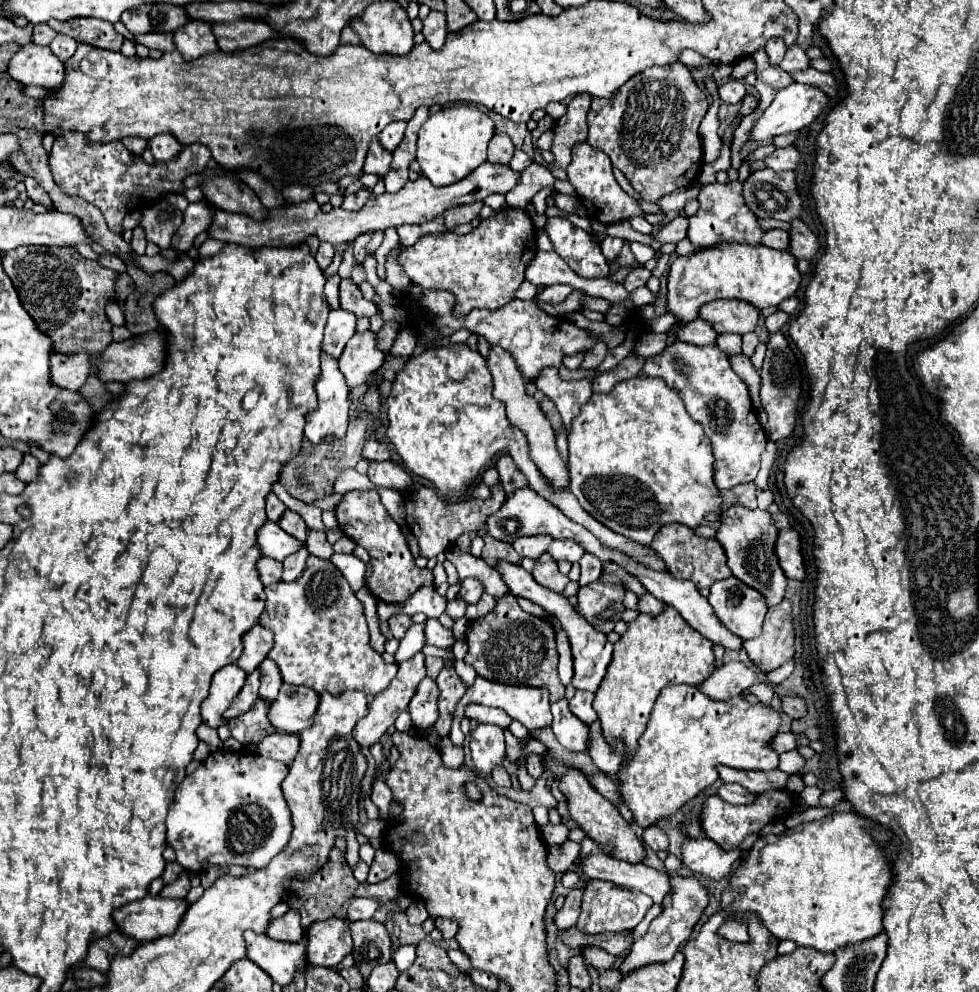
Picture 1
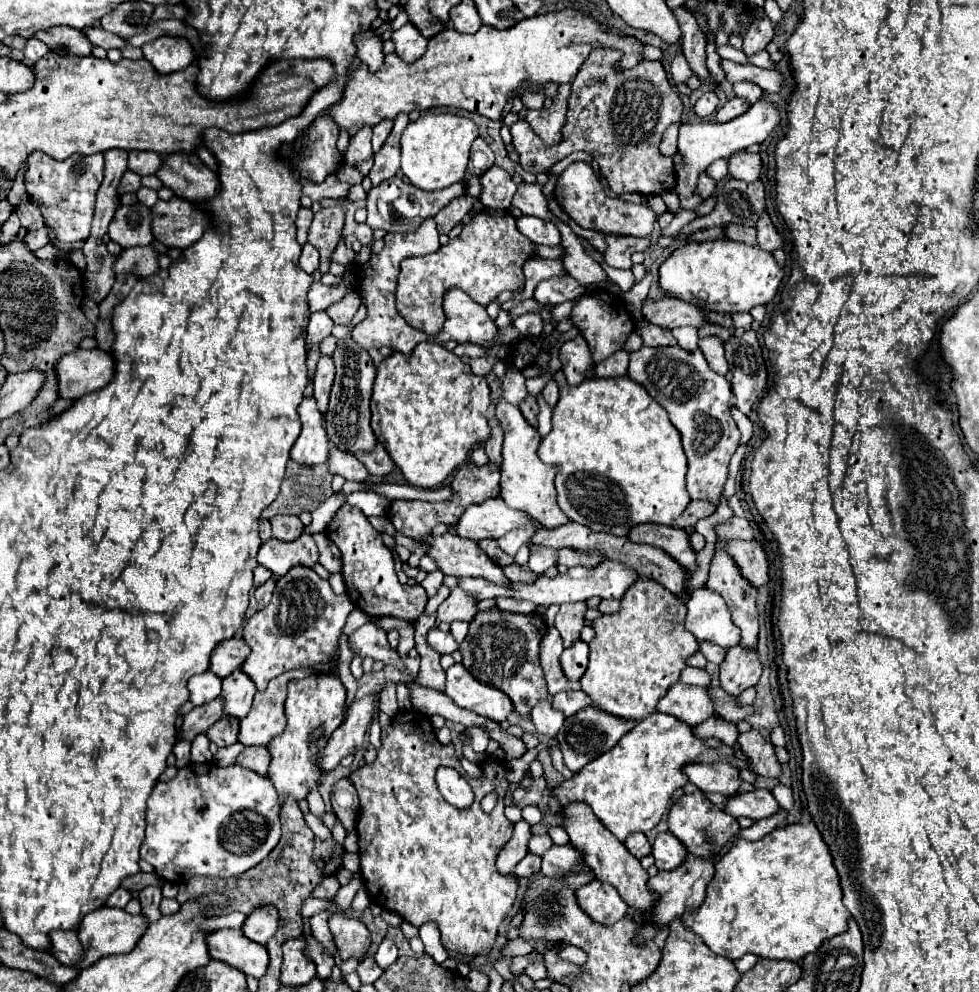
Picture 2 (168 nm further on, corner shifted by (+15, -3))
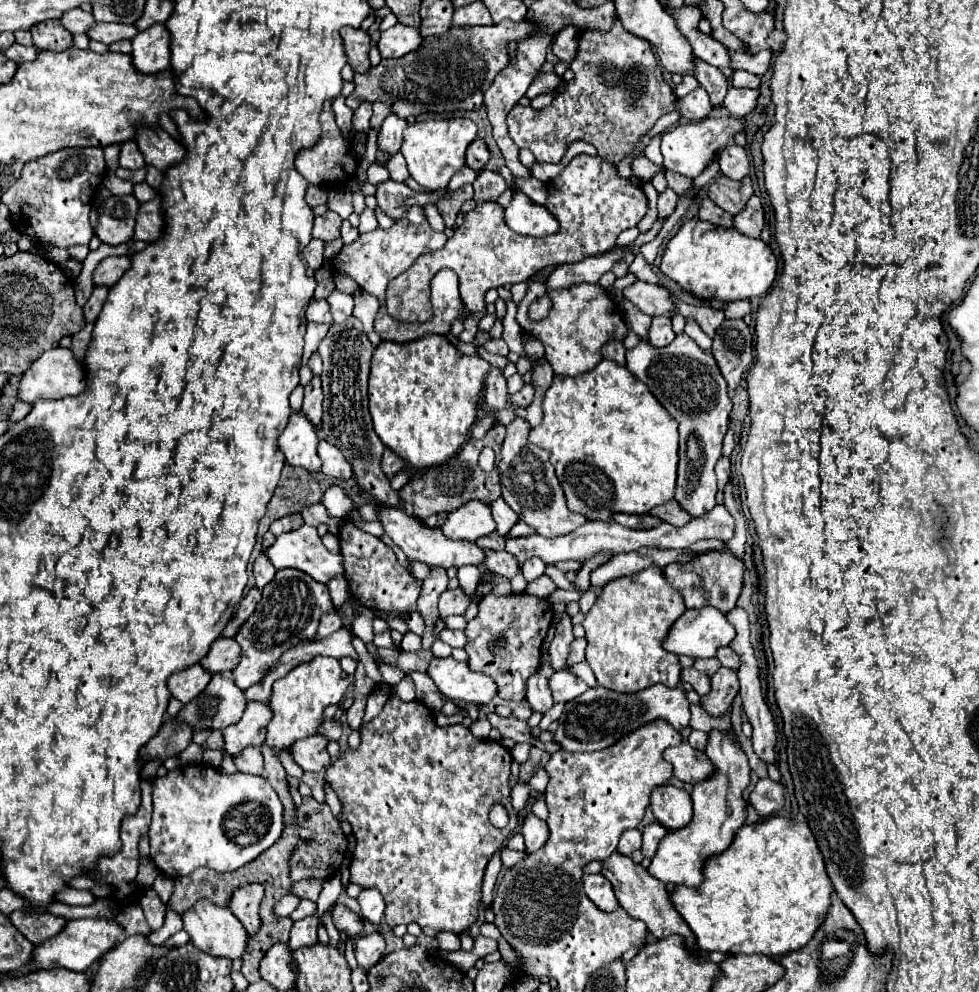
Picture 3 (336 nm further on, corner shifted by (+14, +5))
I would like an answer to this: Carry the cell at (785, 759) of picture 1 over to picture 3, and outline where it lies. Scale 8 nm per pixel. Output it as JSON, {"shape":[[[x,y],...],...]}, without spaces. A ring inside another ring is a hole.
{"shape":[[[712,729],[708,733],[708,745],[704,753],[714,763],[714,775],[710,775],[700,783],[694,783],[694,791],[690,793],[694,803],[692,821],[690,825],[680,827],[678,831],[666,833],[666,839],[662,839],[656,857],[652,859],[652,865],[648,869],[650,875],[654,875],[664,883],[698,887],[704,879],[702,875],[704,861],[712,855],[726,851],[734,841],[736,831],[746,821],[746,803],[742,799],[742,793],[750,783],[750,767],[746,753],[740,749],[734,737],[718,729]]]}

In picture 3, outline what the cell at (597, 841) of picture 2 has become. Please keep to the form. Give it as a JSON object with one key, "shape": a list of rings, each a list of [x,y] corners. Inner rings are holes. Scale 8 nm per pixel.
{"shape":[[[612,853],[604,861],[602,875],[612,883],[620,907],[628,915],[634,915],[634,919],[644,921],[648,927],[648,933],[652,933],[656,939],[664,939],[668,935],[680,935],[686,943],[686,949],[692,951],[694,933],[690,931],[690,927],[686,927],[686,921],[678,915],[678,911],[674,911],[674,907],[670,903],[670,895],[664,889],[664,883],[660,879],[654,879],[642,865],[636,865],[630,857],[624,857],[620,853]]]}

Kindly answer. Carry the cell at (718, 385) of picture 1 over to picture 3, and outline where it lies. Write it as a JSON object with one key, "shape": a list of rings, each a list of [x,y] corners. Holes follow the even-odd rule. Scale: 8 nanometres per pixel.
{"shape":[[[678,333],[666,347],[652,347],[648,341],[640,341],[634,349],[626,351],[626,369],[648,385],[660,405],[678,421],[680,431],[680,463],[674,501],[690,515],[702,517],[714,505],[716,497],[716,473],[714,465],[720,459],[722,439],[728,429],[728,415],[732,401],[728,397],[726,381],[710,353],[704,353],[686,333]]]}

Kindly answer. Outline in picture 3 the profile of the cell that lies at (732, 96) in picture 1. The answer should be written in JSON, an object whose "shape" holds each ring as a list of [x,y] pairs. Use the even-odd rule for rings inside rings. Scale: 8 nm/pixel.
{"shape":[[[696,87],[692,93],[678,99],[676,109],[680,111],[682,119],[686,119],[686,121],[700,121],[700,119],[706,119],[710,115],[712,105],[710,105],[706,91],[702,87]]]}

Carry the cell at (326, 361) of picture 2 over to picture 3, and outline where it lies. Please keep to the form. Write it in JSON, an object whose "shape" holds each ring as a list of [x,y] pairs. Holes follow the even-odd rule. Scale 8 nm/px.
{"shape":[[[312,377],[312,381],[304,387],[304,403],[302,403],[302,415],[314,423],[314,427],[320,427],[322,421],[322,389],[320,389],[320,377]]]}

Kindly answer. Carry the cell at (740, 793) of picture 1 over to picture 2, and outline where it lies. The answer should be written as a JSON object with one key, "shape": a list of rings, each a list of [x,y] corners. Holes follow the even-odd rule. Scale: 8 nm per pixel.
{"shape":[[[755,789],[751,793],[741,793],[727,797],[725,811],[733,817],[751,817],[751,819],[763,819],[773,815],[779,809],[773,795],[769,795],[767,789]],[[771,805],[771,811],[769,811]]]}

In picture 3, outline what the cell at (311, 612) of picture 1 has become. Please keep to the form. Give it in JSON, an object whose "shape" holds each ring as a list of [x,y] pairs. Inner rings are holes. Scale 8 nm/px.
{"shape":[[[280,569],[276,577],[262,589],[262,599],[258,601],[256,611],[234,637],[242,647],[240,665],[232,671],[236,687],[248,689],[256,685],[284,651],[304,639],[310,639],[318,629],[320,617],[330,611],[334,611],[334,607],[326,585],[314,581],[310,575],[298,569]]]}

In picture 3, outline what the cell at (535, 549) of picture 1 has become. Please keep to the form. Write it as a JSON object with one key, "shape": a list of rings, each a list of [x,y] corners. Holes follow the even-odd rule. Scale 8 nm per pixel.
{"shape":[[[498,497],[494,503],[490,503],[492,509],[492,517],[496,521],[496,531],[498,535],[506,537],[506,533],[512,529],[512,525],[518,521],[518,515],[514,511],[510,511],[510,507],[506,505],[506,501],[502,497]]]}

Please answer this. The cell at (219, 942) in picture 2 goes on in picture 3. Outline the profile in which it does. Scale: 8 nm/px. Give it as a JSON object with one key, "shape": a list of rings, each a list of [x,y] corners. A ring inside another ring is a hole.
{"shape":[[[200,899],[196,901],[190,909],[186,909],[182,913],[182,921],[184,921],[184,929],[188,931],[192,943],[204,951],[210,953],[214,957],[228,957],[228,959],[242,959],[244,951],[246,951],[246,939],[248,933],[244,931],[244,927],[238,923],[238,919],[234,919],[234,915],[228,911],[228,907],[216,905],[208,899]]]}

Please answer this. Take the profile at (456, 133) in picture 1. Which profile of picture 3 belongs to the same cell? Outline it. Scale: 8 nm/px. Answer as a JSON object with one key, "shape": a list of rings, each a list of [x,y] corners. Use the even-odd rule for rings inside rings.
{"shape":[[[428,119],[428,121],[420,121],[420,123],[414,123],[414,125],[408,125],[404,129],[402,149],[400,151],[402,151],[402,155],[404,155],[406,163],[408,163],[410,177],[418,185],[422,185],[424,189],[440,193],[440,191],[446,191],[446,185],[452,179],[452,175],[466,165],[466,149],[468,149],[468,145],[474,139],[476,139],[476,125],[470,119]]]}

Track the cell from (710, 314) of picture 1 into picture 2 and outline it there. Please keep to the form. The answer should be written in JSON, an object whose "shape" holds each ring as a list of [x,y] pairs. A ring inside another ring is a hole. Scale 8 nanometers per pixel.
{"shape":[[[663,297],[659,301],[647,299],[643,303],[643,315],[653,325],[659,325],[665,329],[683,327],[683,325],[691,325],[691,327],[699,329],[709,323],[707,315],[701,309],[697,309],[691,303],[681,301],[677,297]]]}

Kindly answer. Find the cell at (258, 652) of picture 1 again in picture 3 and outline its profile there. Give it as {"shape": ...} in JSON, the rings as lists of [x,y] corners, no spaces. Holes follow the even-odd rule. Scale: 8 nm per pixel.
{"shape":[[[218,637],[208,655],[200,661],[200,665],[208,671],[208,673],[222,673],[222,671],[232,671],[238,665],[240,659],[240,647],[234,639],[222,639]]]}

